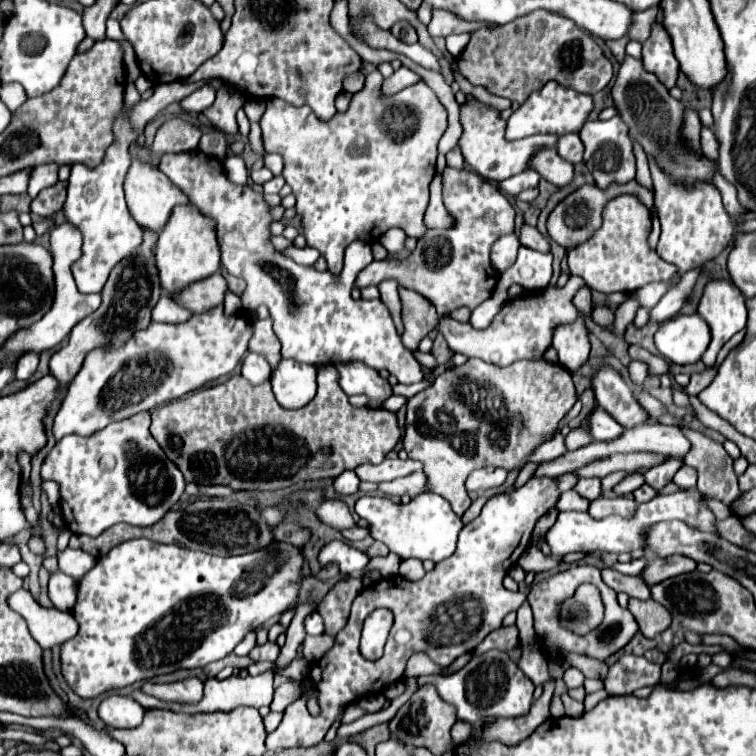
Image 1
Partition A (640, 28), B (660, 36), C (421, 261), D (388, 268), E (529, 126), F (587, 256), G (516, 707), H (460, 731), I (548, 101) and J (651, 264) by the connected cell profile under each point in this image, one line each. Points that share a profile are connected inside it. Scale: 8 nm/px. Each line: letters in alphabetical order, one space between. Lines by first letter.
A
B
C D
E I
F J
G
H

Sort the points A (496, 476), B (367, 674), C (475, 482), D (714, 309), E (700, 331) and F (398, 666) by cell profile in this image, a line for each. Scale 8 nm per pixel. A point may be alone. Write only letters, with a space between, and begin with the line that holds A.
A C
B F
D
E

